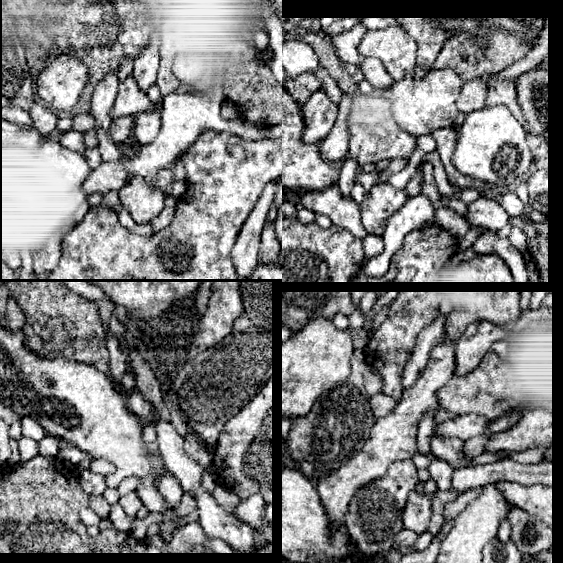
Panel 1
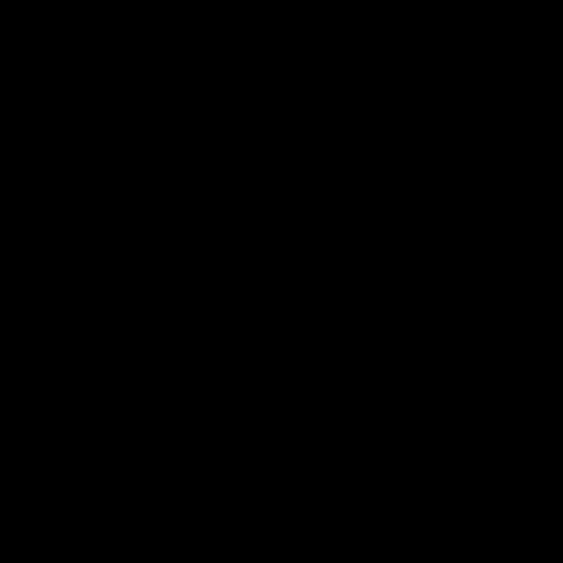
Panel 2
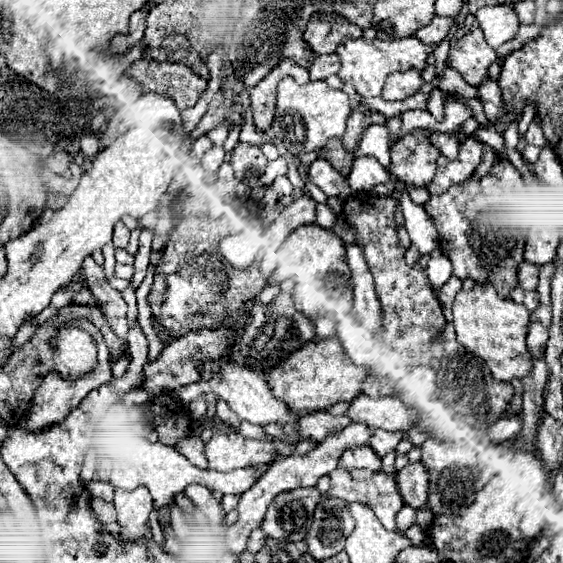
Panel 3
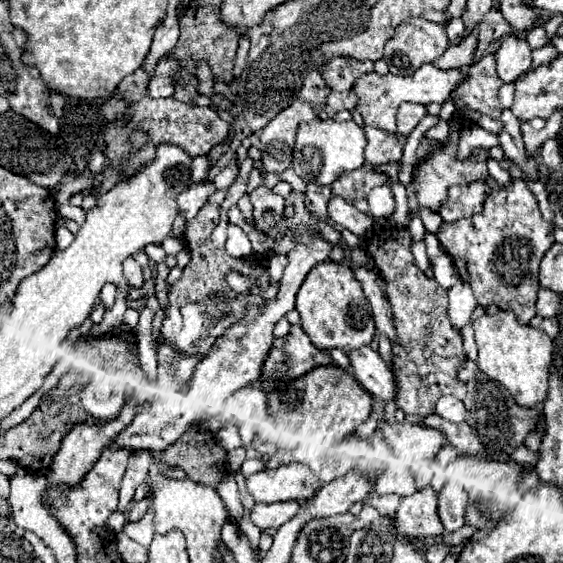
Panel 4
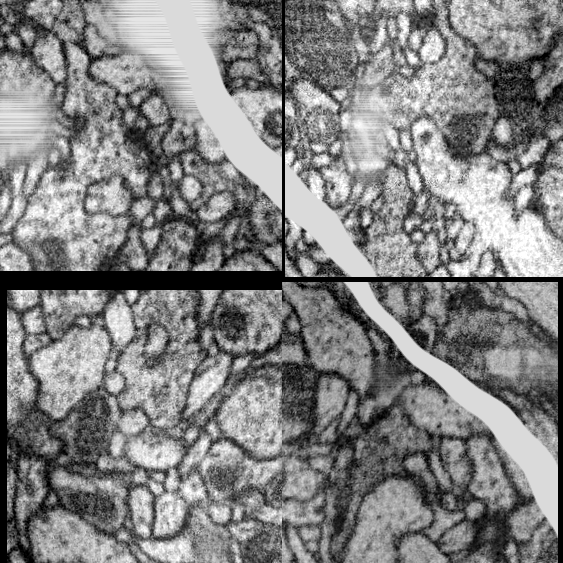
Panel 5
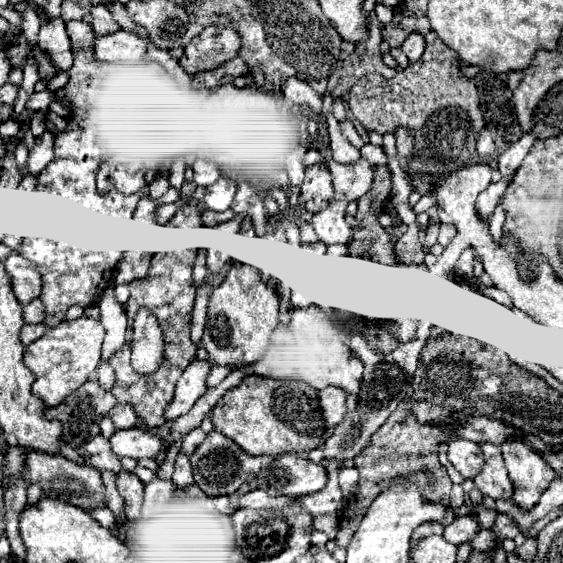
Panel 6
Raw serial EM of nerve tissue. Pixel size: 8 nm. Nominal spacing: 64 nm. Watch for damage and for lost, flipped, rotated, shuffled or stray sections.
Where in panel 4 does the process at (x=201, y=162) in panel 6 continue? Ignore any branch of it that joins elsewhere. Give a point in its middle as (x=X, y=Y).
(x=382, y=201)

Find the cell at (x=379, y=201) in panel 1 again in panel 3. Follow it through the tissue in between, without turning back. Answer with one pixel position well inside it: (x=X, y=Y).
(x=414, y=160)

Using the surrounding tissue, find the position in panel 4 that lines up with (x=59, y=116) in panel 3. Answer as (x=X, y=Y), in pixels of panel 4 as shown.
(x=63, y=151)

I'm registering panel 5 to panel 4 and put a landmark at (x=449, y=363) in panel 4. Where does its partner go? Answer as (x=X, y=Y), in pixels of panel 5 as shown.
(x=134, y=372)

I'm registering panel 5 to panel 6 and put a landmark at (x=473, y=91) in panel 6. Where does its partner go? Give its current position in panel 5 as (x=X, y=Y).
(x=493, y=89)

